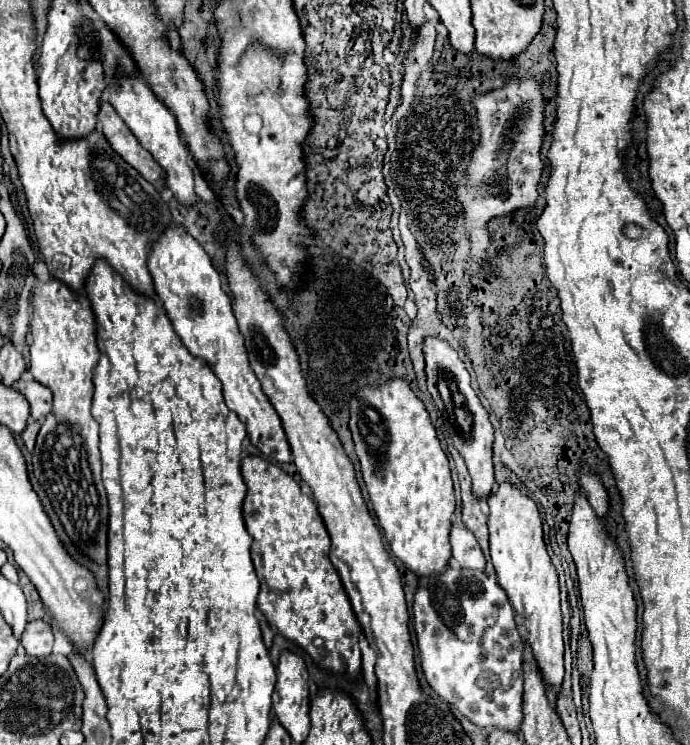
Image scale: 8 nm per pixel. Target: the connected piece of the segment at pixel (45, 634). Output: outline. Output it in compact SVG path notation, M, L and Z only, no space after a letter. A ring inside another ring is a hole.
M32 620L26 624L20 644L24 646L28 656L50 656L54 646L52 626L44 620Z

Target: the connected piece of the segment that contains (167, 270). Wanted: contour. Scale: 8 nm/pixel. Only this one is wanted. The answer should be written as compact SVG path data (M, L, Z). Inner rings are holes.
M168 228L168 232L164 232L164 236L160 236L156 242L152 256L148 258L148 268L154 278L156 294L162 300L176 334L182 338L188 352L204 358L212 372L220 378L224 386L224 400L228 408L232 408L244 422L250 442L260 450L262 456L276 462L288 462L292 454L282 420L250 368L244 336L240 334L234 318L232 300L224 292L222 278L212 266L204 248L182 228Z

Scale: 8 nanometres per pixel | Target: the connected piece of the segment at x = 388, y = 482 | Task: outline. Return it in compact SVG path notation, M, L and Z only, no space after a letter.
M388 380L378 388L366 388L350 400L350 430L356 444L362 478L366 482L372 508L378 516L380 528L384 530L390 552L420 580L434 574L444 574L448 570L448 560L452 558L448 536L452 528L456 498L448 458L440 448L440 440L422 400L404 380Z

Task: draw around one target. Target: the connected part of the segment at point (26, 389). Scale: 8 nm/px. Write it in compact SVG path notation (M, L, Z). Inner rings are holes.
M30 376L20 378L16 382L16 388L30 402L30 416L36 422L42 422L46 418L46 414L50 414L50 410L52 410L52 392L48 388L44 388L40 382L36 382L34 378L30 378Z

